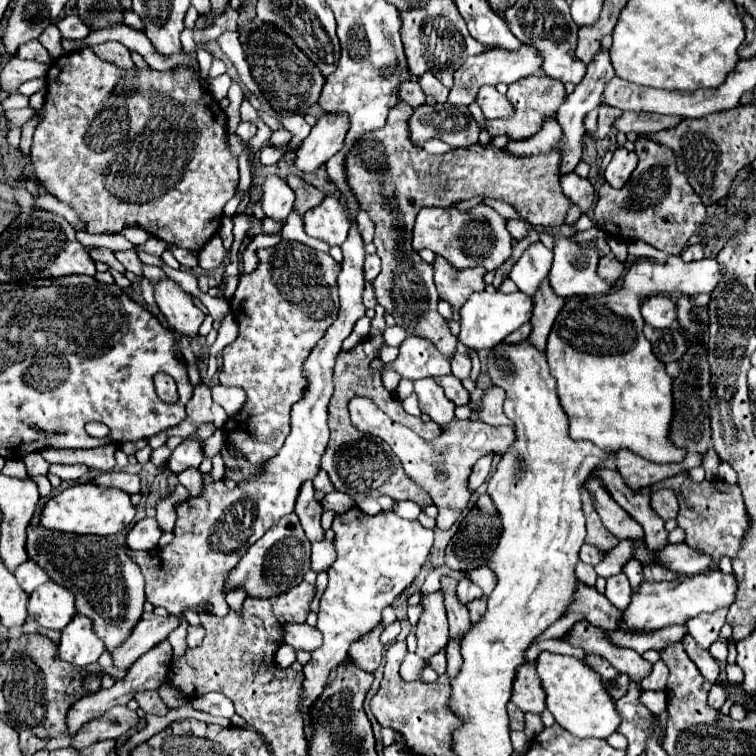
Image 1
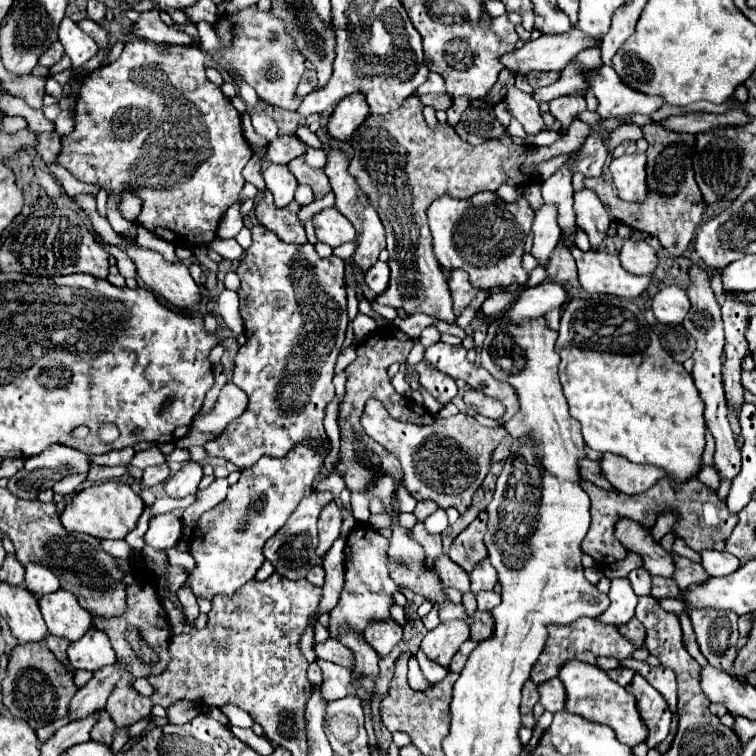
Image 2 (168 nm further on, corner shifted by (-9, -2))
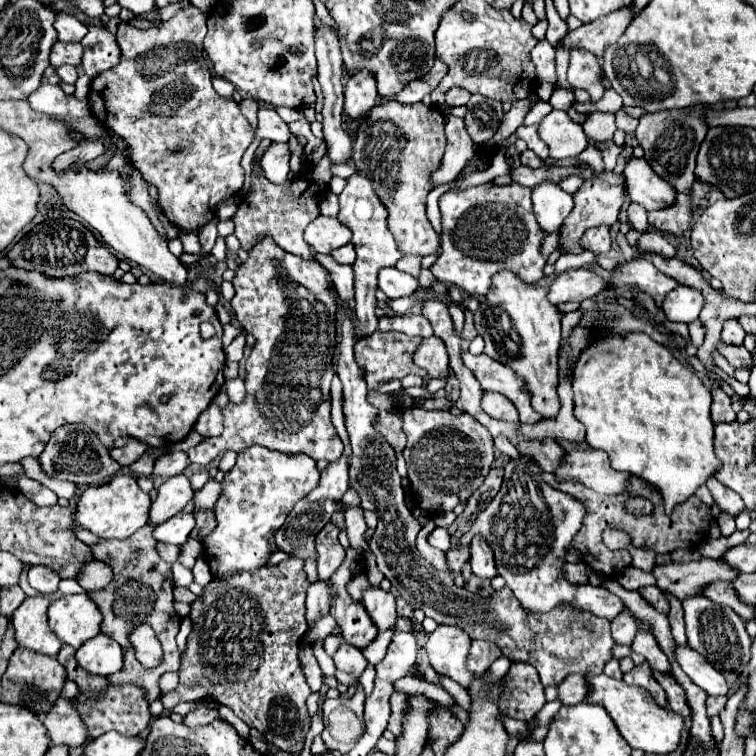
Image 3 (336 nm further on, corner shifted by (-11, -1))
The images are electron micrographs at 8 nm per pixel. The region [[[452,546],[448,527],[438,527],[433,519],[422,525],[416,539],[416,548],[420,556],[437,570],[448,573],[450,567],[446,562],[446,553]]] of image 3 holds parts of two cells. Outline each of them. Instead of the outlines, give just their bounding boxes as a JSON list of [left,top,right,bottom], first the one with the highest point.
[[416,519,450,573],[428,527,453,553]]

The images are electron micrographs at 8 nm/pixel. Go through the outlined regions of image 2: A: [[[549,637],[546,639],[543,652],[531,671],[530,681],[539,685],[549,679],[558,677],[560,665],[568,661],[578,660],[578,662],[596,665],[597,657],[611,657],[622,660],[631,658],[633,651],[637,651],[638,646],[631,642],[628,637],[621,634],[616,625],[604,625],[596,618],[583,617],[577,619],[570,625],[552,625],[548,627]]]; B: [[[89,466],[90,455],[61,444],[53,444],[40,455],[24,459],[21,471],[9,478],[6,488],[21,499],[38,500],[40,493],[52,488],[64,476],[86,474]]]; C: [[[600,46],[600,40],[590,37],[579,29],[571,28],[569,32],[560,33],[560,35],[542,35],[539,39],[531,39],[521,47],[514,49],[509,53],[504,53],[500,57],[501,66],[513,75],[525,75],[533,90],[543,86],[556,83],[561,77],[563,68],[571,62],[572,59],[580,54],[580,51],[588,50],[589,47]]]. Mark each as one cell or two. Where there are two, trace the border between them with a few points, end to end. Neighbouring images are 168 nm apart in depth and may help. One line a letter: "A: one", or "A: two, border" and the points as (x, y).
A: one
B: one
C: two, border (559, 72), (557, 70), (531, 71), (525, 75)

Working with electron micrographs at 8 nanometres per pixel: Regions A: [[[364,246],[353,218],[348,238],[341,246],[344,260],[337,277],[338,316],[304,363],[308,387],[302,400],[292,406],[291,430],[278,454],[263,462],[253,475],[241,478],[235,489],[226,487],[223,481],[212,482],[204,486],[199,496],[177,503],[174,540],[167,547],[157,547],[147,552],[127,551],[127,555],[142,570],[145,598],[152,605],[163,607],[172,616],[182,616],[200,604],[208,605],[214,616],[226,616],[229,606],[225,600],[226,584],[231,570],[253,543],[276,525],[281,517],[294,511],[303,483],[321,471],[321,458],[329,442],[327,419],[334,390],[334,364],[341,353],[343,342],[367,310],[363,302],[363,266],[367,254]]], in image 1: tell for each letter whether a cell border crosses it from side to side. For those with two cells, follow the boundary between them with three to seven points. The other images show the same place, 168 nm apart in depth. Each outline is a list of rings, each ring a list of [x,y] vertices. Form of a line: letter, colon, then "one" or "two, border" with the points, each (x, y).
A: one

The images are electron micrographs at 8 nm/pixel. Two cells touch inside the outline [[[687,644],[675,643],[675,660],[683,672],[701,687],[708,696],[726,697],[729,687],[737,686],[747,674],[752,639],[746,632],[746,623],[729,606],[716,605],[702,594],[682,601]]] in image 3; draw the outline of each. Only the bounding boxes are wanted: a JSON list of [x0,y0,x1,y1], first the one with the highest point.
[[682,594,752,686],[675,643,729,697]]

